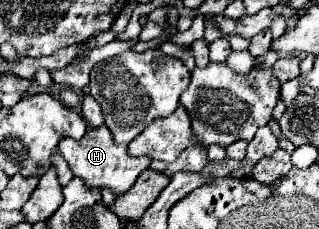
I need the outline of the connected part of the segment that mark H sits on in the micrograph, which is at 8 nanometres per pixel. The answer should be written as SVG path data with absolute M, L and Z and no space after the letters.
M107 126L91 128L81 140L63 138L57 148L63 154L63 158L67 160L73 174L83 178L89 188L99 188L99 190L111 188L115 194L125 194L133 186L137 176L149 168L149 162L151 162L149 156L137 156L137 158L129 156L125 144L113 142L113 134L109 132Z

